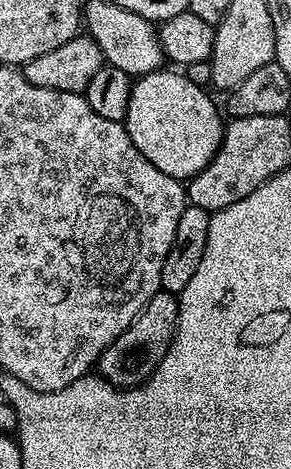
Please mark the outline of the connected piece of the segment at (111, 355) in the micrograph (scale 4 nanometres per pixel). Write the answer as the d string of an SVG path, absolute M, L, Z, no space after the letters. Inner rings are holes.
M159 290L140 310L138 317L104 350L96 365L97 375L107 380L114 388L138 388L160 366L164 354L168 354L178 325L178 297L173 292Z

